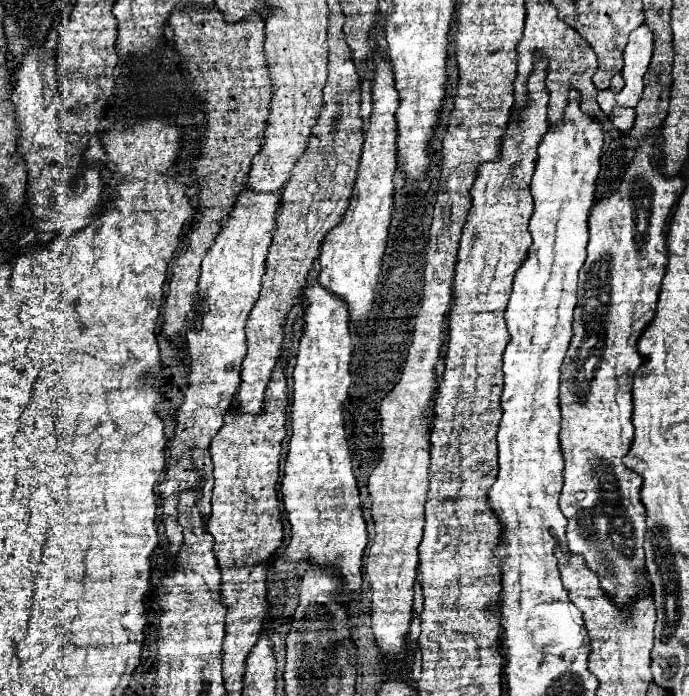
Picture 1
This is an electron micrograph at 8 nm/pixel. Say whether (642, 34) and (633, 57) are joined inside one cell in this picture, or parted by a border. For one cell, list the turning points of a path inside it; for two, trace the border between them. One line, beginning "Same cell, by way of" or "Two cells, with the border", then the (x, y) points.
Same cell, by way of (642, 47)

